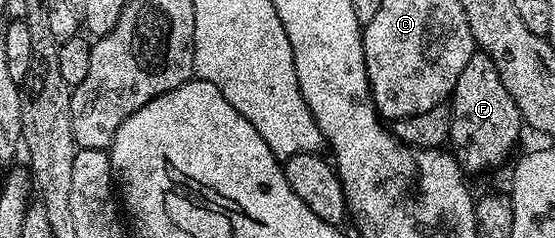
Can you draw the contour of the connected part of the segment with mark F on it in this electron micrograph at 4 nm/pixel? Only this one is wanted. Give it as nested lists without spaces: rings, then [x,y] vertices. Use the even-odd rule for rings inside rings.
[[[475,50],[472,58],[468,58],[468,66],[460,70],[460,78],[456,78],[452,97],[448,144],[454,159],[467,174],[498,168],[509,158],[521,132],[524,132],[522,115],[516,102],[512,102],[512,94],[508,94],[504,82],[500,82],[496,62],[492,62],[486,52]]]

